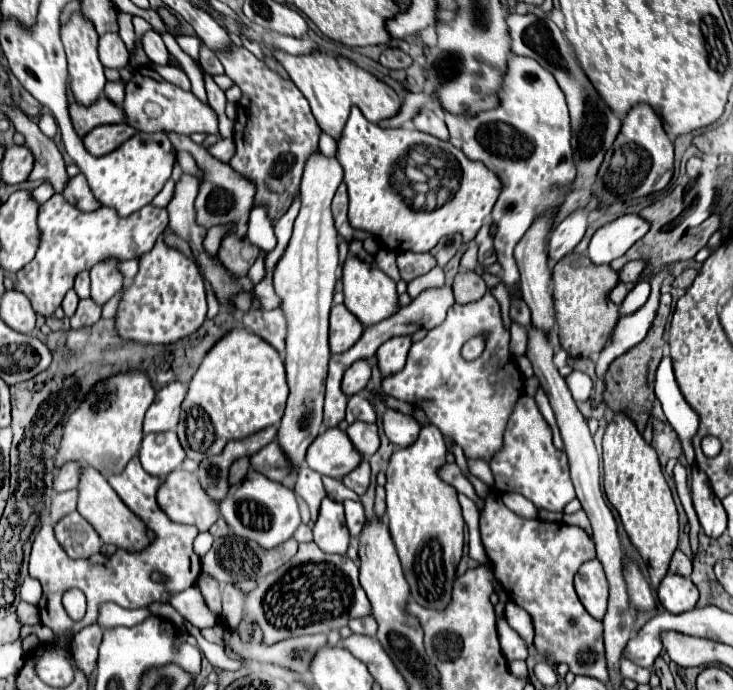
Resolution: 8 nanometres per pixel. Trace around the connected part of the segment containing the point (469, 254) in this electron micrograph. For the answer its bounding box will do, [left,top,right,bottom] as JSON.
[461,242,477,272]

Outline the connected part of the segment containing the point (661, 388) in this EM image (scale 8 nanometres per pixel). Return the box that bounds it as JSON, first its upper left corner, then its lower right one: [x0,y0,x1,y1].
[655,356,699,466]

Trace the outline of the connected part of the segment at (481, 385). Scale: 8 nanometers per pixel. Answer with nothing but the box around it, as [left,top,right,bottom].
[383,292,523,460]

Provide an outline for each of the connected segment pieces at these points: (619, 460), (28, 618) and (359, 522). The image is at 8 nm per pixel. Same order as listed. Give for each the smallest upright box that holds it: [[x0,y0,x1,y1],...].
[[603,414,679,590],[17,601,40,625],[343,500,365,540]]

